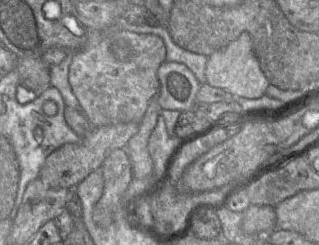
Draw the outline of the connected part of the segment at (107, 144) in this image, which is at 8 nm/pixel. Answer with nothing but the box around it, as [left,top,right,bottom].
[38,122,139,189]

